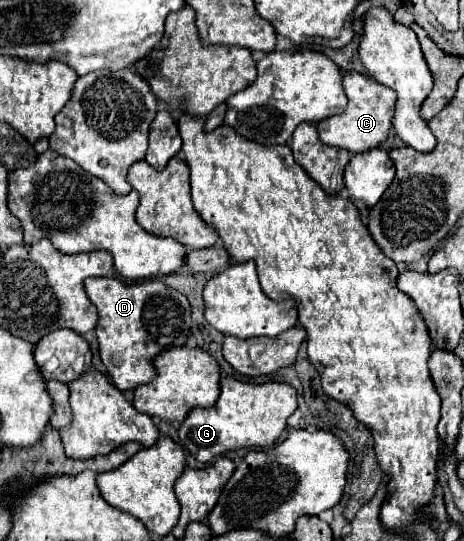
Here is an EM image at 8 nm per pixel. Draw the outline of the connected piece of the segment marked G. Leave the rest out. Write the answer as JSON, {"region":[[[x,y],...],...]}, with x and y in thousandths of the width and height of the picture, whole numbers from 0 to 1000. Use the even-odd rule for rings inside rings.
{"region":[[[476,699],[476,732],[455,754],[412,758],[386,791],[390,821],[429,854],[455,854],[489,832],[588,824],[619,791],[619,773],[640,758],[640,721],[614,706],[519,706],[511,699]]]}

